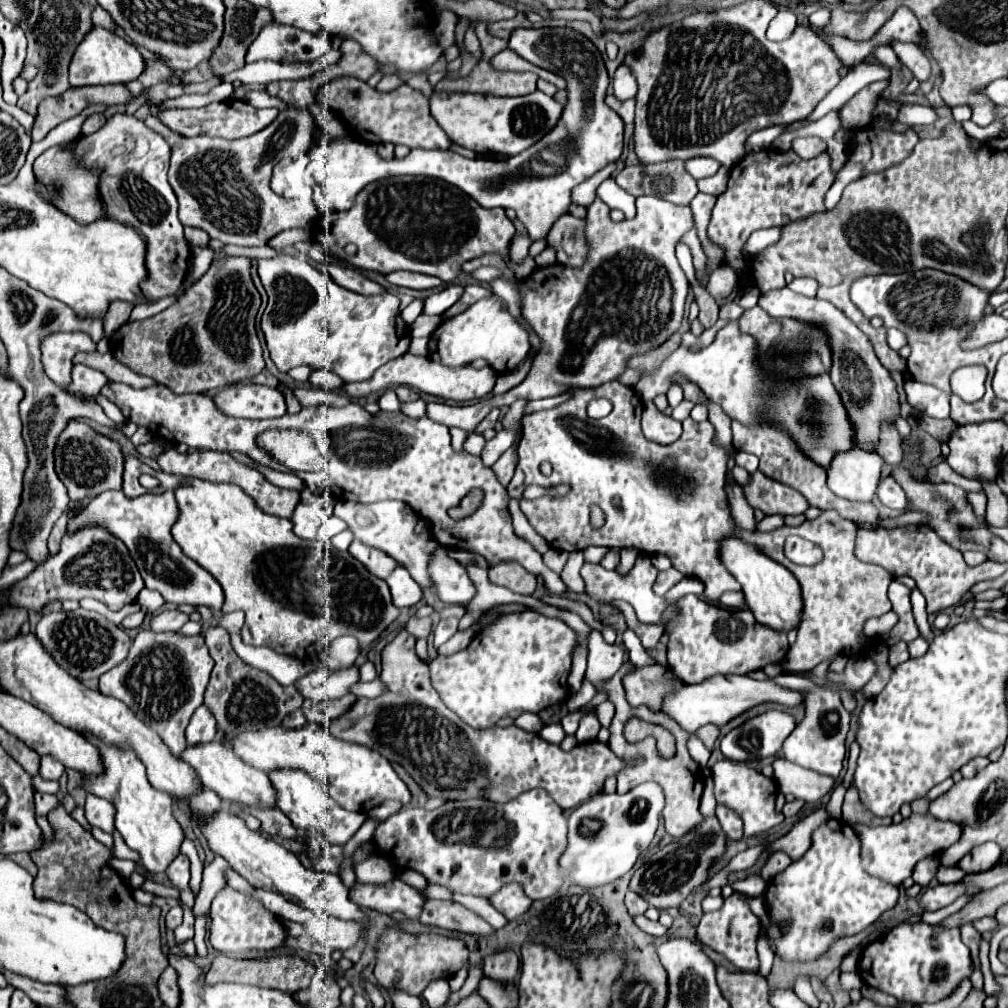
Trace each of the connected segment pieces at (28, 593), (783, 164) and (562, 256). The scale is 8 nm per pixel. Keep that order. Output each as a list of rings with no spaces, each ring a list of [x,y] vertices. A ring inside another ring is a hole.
[[[91,525],[75,533],[67,533],[61,541],[59,555],[51,557],[29,577],[15,583],[11,587],[9,599],[3,605],[25,605],[25,609],[37,611],[53,599],[79,601],[83,597],[95,597],[101,603],[105,603],[111,611],[119,611],[123,605],[133,603],[143,587],[143,579],[133,557],[129,555],[129,549],[105,527]]]
[[[773,149],[745,155],[731,169],[727,191],[717,197],[709,223],[709,239],[727,249],[725,259],[743,259],[745,253],[741,253],[741,247],[753,231],[781,227],[823,211],[823,195],[833,185],[835,175],[827,151],[813,159],[801,159],[795,151],[783,153]]]
[[[563,215],[555,221],[555,225],[549,231],[549,245],[557,249],[557,263],[583,265],[587,253],[583,229],[585,229],[585,219]]]

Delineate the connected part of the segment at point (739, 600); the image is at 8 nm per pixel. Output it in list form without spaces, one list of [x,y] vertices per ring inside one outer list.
[[[729,591],[729,593],[723,593],[723,595],[721,595],[719,603],[721,603],[721,605],[727,605],[727,607],[739,609],[739,607],[745,605],[745,599],[743,599],[743,593],[741,593],[741,591],[737,591],[737,593],[735,593],[735,591]]]

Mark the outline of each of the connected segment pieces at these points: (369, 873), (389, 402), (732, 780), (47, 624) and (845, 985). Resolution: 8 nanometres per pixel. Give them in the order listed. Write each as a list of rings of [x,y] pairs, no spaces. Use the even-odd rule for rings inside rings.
[[[369,855],[367,859],[355,863],[355,875],[363,883],[385,883],[395,877],[395,869],[381,855]]]
[[[387,389],[381,397],[379,397],[379,407],[383,409],[383,411],[399,411],[399,399],[397,399],[397,395],[395,395],[395,391],[393,389]]]
[[[729,759],[717,761],[711,767],[711,771],[713,771],[713,781],[715,781],[717,803],[731,807],[733,811],[737,811],[741,815],[743,825],[745,825],[745,837],[765,833],[783,821],[783,815],[775,811],[777,783],[773,779],[765,777],[763,773],[757,773],[755,769],[747,767],[745,763],[737,763],[737,761],[729,761]]]
[[[81,607],[75,611],[45,613],[35,627],[35,635],[43,643],[43,647],[53,655],[55,663],[59,663],[69,675],[73,675],[79,681],[99,679],[103,673],[119,665],[127,657],[131,647],[131,637],[125,629],[107,621],[103,615]]]
[[[858,971],[841,973],[840,983],[842,988],[846,991],[860,989],[861,985],[863,985],[863,981],[861,981],[861,977],[859,977]]]

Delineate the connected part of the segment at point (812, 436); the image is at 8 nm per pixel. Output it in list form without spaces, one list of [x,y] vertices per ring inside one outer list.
[[[727,323],[721,327],[711,345],[697,353],[689,353],[687,349],[679,347],[673,351],[657,369],[645,375],[637,385],[637,395],[643,401],[651,401],[655,395],[667,391],[671,381],[667,375],[683,371],[693,383],[697,383],[703,393],[719,403],[731,419],[737,419],[745,425],[755,425],[755,421],[771,419],[777,427],[783,427],[787,433],[793,435],[799,449],[809,453],[813,461],[819,465],[829,465],[835,451],[845,451],[855,447],[853,445],[853,425],[845,417],[845,407],[833,389],[829,375],[811,377],[799,383],[779,383],[771,385],[767,375],[757,365],[757,351],[753,345],[753,337],[747,337],[737,329],[737,323]]]

